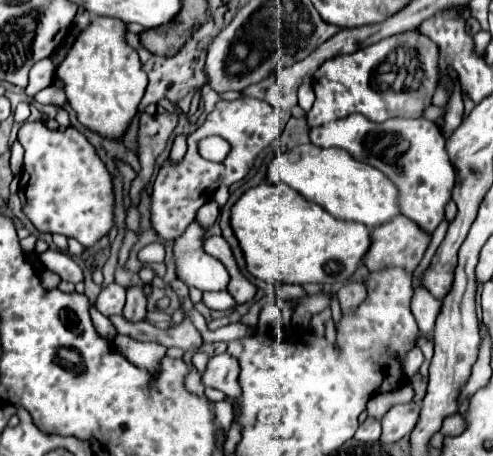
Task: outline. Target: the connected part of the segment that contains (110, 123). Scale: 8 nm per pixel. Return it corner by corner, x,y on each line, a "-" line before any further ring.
96,18
88,24
86,30
82,30
74,42
74,46
68,50
64,62
58,66
56,76
66,82
66,98
70,106
76,110
78,120
92,128
94,132
108,136
108,138
120,138
124,130
128,128
130,120
136,114
136,108
144,96
148,78
142,70
142,62
138,58
138,52
126,42
126,22
118,22
114,18

